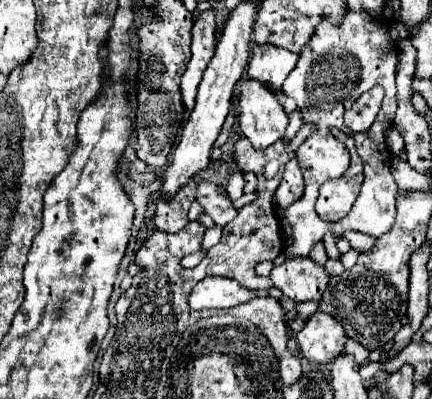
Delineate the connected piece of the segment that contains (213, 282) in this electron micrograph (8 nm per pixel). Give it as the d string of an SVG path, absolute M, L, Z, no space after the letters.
M208 276L196 284L196 288L190 294L190 308L202 310L202 308L232 308L242 302L248 302L256 296L272 296L282 298L282 292L278 288L270 290L248 290L240 286L236 280L230 278L218 278Z

